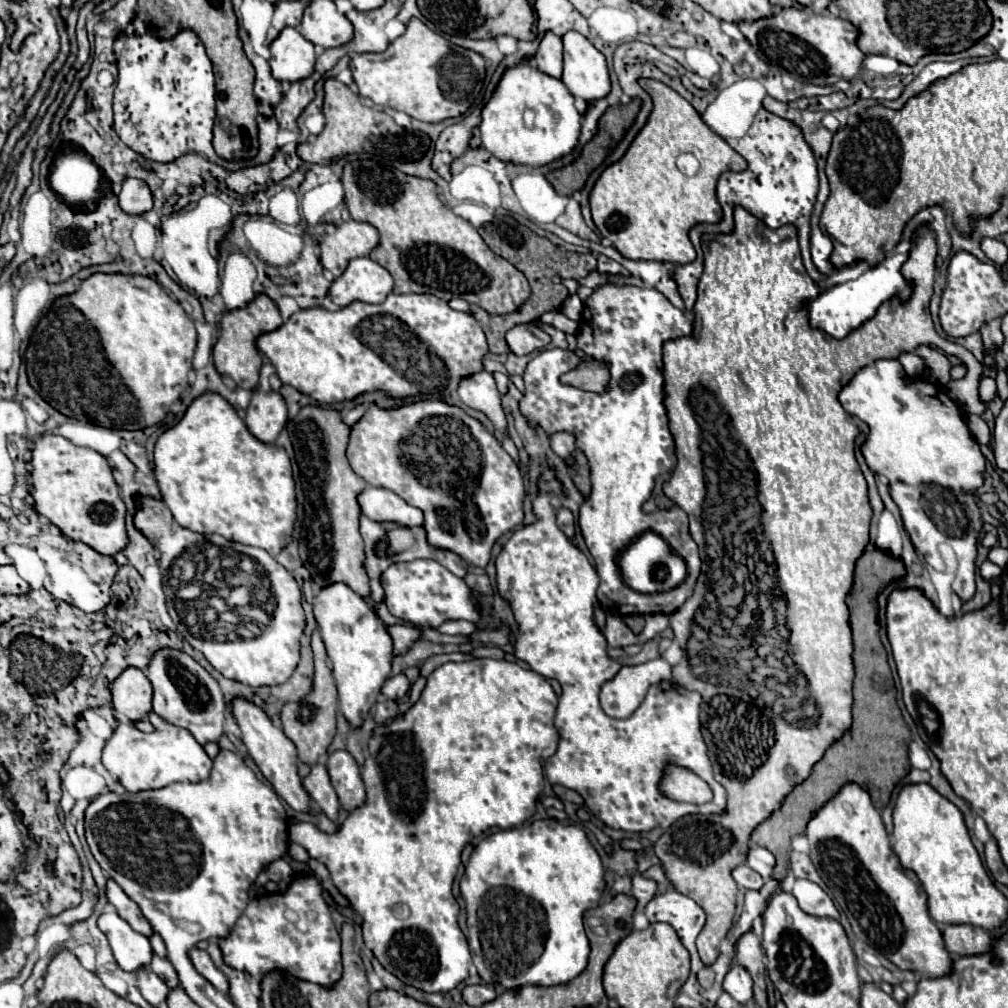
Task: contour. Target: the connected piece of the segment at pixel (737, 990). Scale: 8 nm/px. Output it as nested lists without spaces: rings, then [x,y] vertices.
[[[732,966],[724,978],[724,990],[740,1004],[752,1000],[752,978],[742,966]]]

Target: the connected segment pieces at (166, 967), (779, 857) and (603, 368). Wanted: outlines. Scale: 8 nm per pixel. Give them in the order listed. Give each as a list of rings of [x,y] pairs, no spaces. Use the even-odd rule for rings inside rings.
[[[154,956],[150,968],[152,968],[152,970],[154,970],[154,972],[156,972],[156,974],[170,986],[170,988],[178,988],[178,986],[180,986],[180,982],[178,982],[178,974],[176,974],[174,966],[170,966],[168,960]]]
[[[878,548],[866,550],[862,558],[856,562],[854,586],[846,600],[852,614],[854,668],[856,668],[852,728],[842,736],[842,740],[834,742],[834,746],[826,752],[826,756],[814,766],[814,772],[810,774],[810,778],[798,784],[794,792],[784,798],[782,806],[766,822],[762,822],[762,826],[758,826],[758,830],[754,830],[750,838],[752,844],[770,850],[776,856],[776,868],[772,878],[778,880],[778,890],[788,874],[788,854],[790,854],[792,838],[806,830],[806,824],[810,822],[814,812],[820,810],[828,800],[832,800],[842,786],[846,786],[848,782],[862,786],[872,796],[874,806],[882,810],[890,802],[890,794],[898,784],[898,780],[902,780],[910,772],[910,762],[908,762],[910,730],[896,704],[894,678],[886,660],[888,658],[886,650],[878,636],[880,626],[878,626],[878,604],[876,604],[878,594],[888,584],[904,576],[906,576],[904,564],[880,552]]]
[[[576,349],[575,353],[583,361],[575,369],[562,375],[560,377],[561,383],[568,386],[578,386],[578,388],[590,390],[590,392],[604,392],[608,378],[610,378],[608,364],[598,362],[598,360],[588,360],[586,354],[580,349]]]

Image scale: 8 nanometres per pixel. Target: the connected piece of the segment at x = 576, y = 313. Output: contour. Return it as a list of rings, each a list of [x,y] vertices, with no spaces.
[[[572,294],[572,296],[568,296],[566,300],[564,300],[564,306],[562,306],[562,314],[564,316],[568,316],[570,320],[580,320],[580,316],[582,316],[582,308],[584,308],[584,304],[582,304],[582,300],[576,296],[576,294]]]

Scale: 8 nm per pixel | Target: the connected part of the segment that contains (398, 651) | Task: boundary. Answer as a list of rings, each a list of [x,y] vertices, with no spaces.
[[[390,624],[390,626],[386,626],[386,632],[390,634],[392,644],[394,644],[394,648],[392,648],[394,656],[406,654],[412,648],[412,644],[416,640],[420,640],[420,634],[422,634],[420,628],[404,626],[404,624]]]

